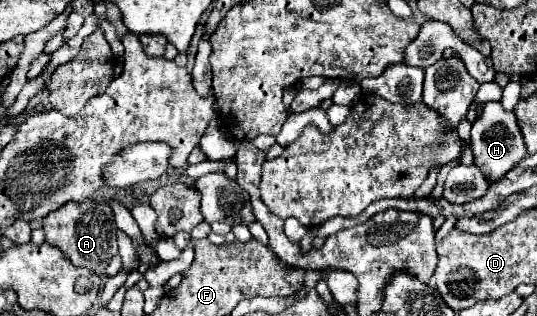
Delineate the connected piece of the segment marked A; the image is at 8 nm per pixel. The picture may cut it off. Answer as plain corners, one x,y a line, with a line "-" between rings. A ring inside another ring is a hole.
92,199
82,203
70,201
44,217
44,233
46,233
46,243
58,247
70,259
72,265
86,267
98,275
104,273
110,259
118,253
116,223
108,203
96,203

